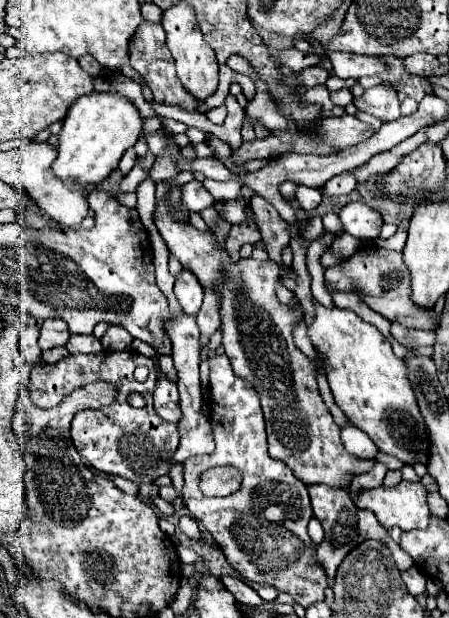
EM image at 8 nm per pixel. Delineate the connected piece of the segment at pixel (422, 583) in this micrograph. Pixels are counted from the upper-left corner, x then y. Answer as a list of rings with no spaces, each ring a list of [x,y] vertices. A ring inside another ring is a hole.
[[[411,567],[409,571],[403,571],[401,577],[403,577],[403,581],[407,585],[407,591],[411,595],[425,593],[425,589],[427,589],[427,577],[425,577],[425,573],[419,567]]]

